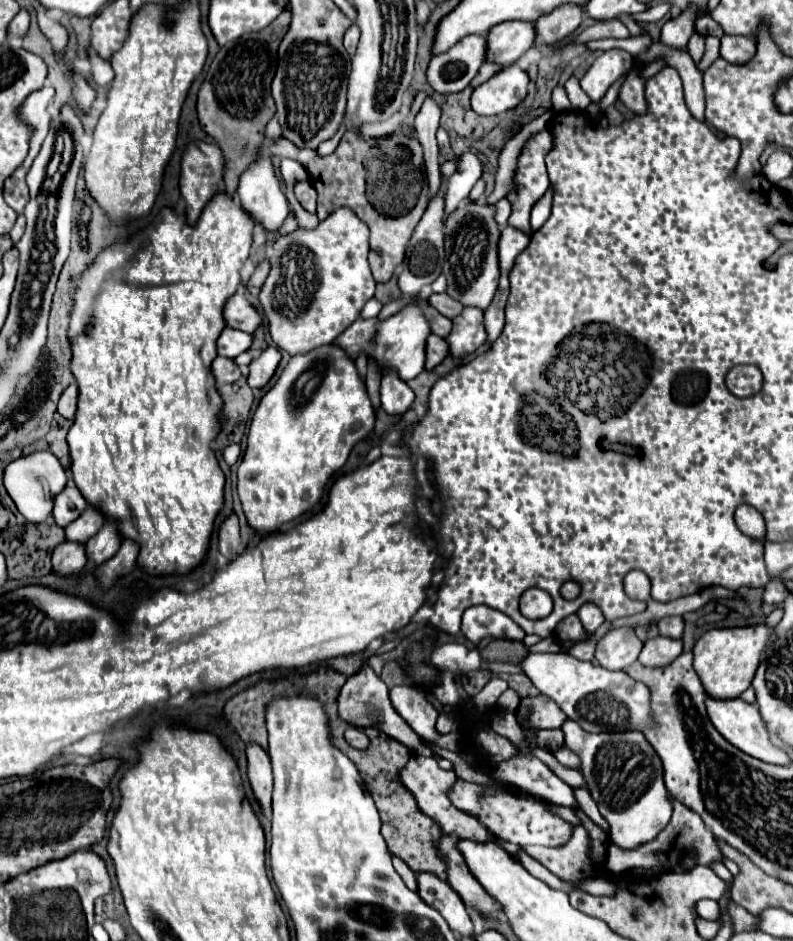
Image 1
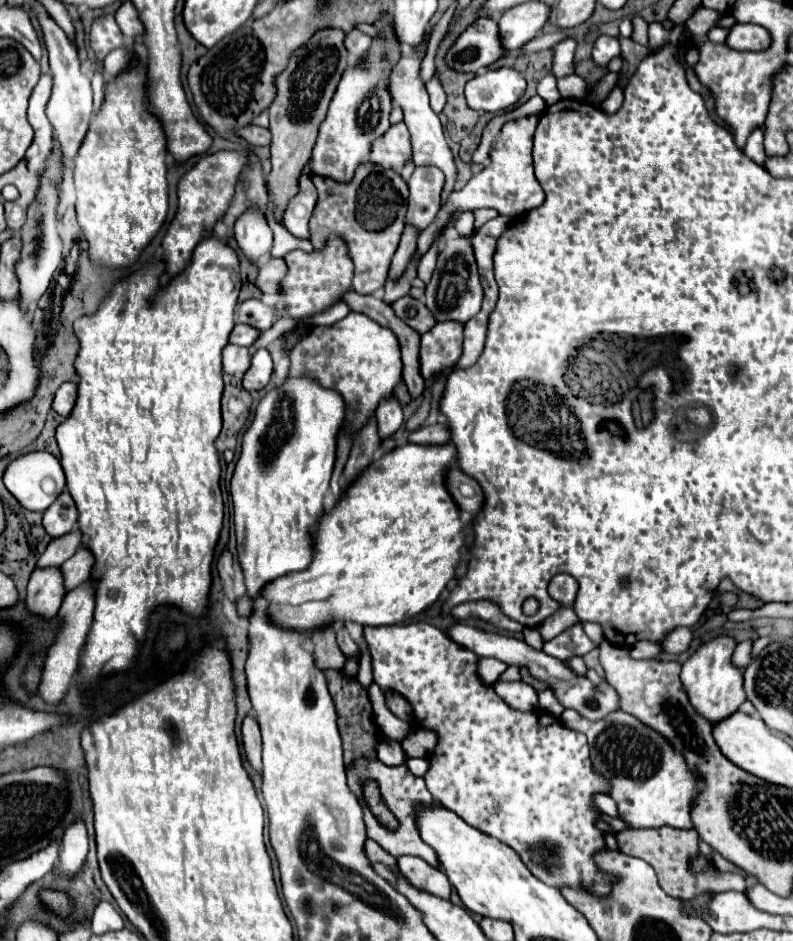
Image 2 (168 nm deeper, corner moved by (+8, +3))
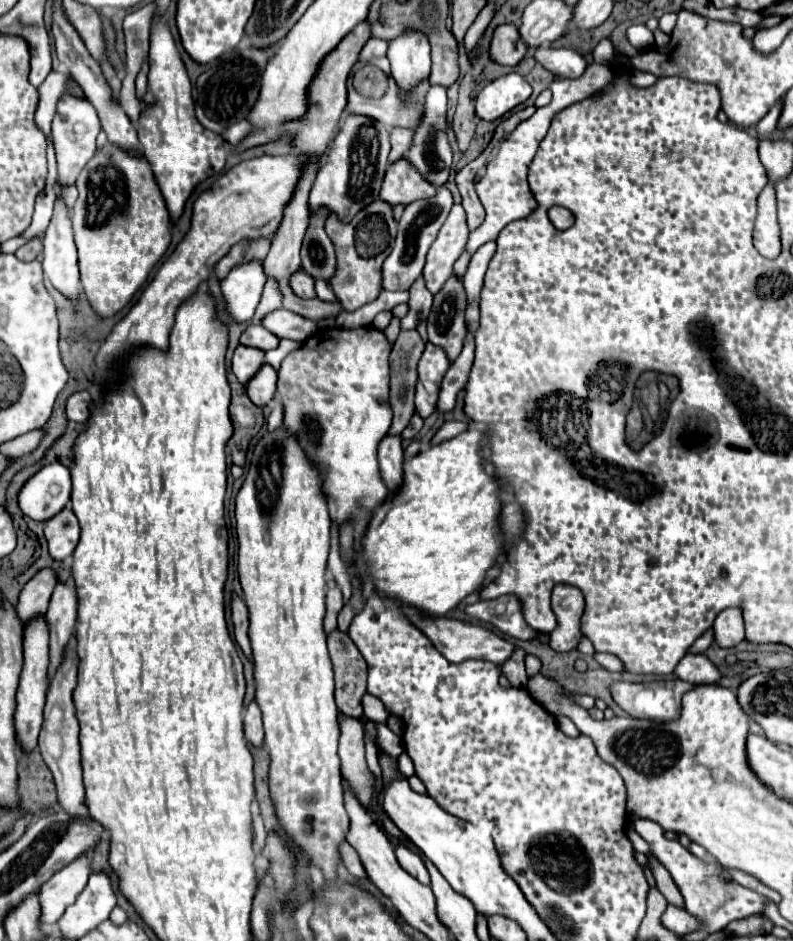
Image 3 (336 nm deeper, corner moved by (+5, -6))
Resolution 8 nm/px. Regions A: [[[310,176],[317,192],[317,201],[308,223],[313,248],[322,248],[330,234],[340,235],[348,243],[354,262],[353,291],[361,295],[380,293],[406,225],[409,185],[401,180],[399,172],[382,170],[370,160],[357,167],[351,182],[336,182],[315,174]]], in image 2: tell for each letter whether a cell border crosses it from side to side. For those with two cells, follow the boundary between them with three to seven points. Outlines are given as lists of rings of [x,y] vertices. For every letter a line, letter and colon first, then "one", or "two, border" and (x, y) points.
A: one

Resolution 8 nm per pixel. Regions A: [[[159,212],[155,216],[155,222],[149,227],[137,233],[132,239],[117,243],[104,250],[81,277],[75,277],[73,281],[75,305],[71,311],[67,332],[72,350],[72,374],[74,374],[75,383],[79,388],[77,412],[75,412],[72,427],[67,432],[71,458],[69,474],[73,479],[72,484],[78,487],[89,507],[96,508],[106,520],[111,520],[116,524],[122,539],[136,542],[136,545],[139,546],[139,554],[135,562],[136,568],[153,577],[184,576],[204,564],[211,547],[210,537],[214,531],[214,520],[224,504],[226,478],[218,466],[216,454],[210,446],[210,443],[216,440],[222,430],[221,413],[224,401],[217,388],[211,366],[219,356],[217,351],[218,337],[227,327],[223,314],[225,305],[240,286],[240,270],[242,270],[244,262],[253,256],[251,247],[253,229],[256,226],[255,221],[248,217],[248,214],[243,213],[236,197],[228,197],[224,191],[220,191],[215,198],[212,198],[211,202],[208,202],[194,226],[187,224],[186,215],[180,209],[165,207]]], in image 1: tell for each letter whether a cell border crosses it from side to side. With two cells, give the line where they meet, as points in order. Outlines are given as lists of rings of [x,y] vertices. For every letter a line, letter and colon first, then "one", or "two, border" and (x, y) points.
A: one

